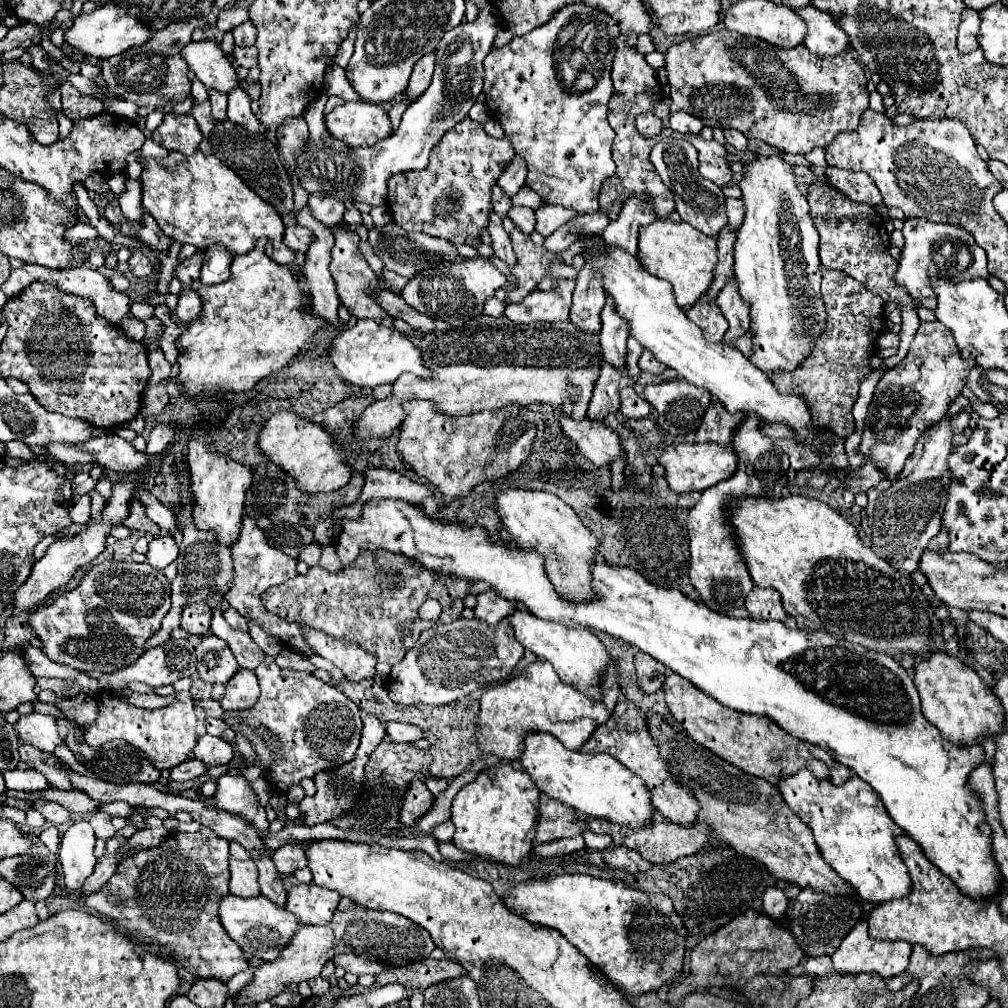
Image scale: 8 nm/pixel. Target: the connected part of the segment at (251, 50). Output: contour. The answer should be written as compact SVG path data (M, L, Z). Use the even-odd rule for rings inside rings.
M245 46L245 48L235 48L233 56L237 60L239 66L251 70L253 66L257 66L257 48L255 46Z

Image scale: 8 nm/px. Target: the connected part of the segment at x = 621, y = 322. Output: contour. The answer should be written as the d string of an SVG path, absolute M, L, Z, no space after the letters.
M607 298L607 304L601 312L603 328L599 332L599 342L603 350L603 360L611 362L613 366L625 364L625 342L629 338L629 322L621 318L613 306L613 298Z

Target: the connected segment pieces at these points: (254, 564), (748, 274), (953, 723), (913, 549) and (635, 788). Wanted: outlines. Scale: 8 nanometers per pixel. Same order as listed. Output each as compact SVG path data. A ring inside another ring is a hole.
M247 514L243 516L239 538L231 544L231 552L233 552L233 562L235 562L235 578L233 578L231 590L225 594L225 600L227 600L239 614L243 614L245 618L257 622L265 632L277 636L277 638L279 638L281 642L285 642L289 648L293 648L293 650L297 650L297 652L303 652L303 654L313 654L313 650L309 648L309 644L305 644L305 640L303 640L303 636L301 636L301 626L279 620L275 614L267 612L265 606L263 606L261 600L259 600L261 592L265 592L269 586L281 584L281 582L297 576L297 570L295 570L297 560L295 560L295 558L289 558L289 556L283 554L283 552L273 550L273 548L267 544L265 534L263 534L263 530L257 526L255 518L251 518L251 516L247 516Z
M781 152L773 156L757 154L755 160L743 164L743 180L739 188L743 192L745 220L737 230L735 242L735 278L739 282L741 296L751 304L753 326L753 354L749 360L763 372L793 370L801 358L809 354L813 342L825 328L825 306L821 300L821 272L819 272L819 234L809 218L807 198L797 186L793 164L781 158Z
M933 652L915 664L915 686L921 696L925 718L939 728L941 736L955 746L969 746L979 736L993 736L1003 728L1003 706L973 668L943 652Z
M961 410L955 416L945 416L941 422L933 424L919 440L905 462L903 472L893 480L883 480L877 486L867 490L869 504L865 508L867 520L871 526L873 550L877 556L891 562L897 570L911 574L917 570L917 562L927 542L939 534L941 514L945 510L945 502L949 500L949 464L947 458L951 454L953 436L963 434L969 428L971 416Z
M527 732L525 750L521 754L521 766L529 772L533 782L547 796L565 802L567 806L589 814L593 818L605 818L617 824L627 824L629 828L647 826L653 814L653 804L649 790L643 780L631 770L621 766L609 754L581 754L577 750L567 750L555 736L547 732Z

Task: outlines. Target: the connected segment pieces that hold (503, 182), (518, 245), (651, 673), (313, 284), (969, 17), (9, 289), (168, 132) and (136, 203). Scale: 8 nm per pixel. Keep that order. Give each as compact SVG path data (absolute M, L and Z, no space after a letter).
M515 156L511 160L511 164L505 168L505 172L501 174L501 178L497 180L497 184L501 186L501 190L505 192L505 196L513 198L525 184L525 176L527 176L527 168L525 168L525 162Z
M517 228L509 236L517 254L517 262L511 266L511 274L515 276L515 288L507 290L507 302L521 302L521 298L531 294L545 276L553 282L561 282L559 278L551 276L551 264L553 260L561 260L559 254L553 254L543 246L533 244L531 238L527 234L521 234L521 230Z
M639 652L635 656L635 670L637 670L639 688L645 694L655 694L661 690L663 680L665 680L665 672L667 672L667 668L661 666L661 662L657 662L655 658L651 658L645 652Z
M305 206L297 214L297 224L309 228L315 234L315 242L307 250L307 260L303 266L305 274L305 290L311 296L313 310L321 318L325 318L331 324L337 324L337 306L339 306L339 296L335 290L333 276L329 274L329 262L331 262L331 248L333 248L333 232L329 226L323 222L317 222L313 214L309 214L309 208Z
M977 10L963 12L963 20L959 24L959 36L957 36L957 50L961 54L969 54L979 48L979 42L977 42L979 24L981 24L981 18Z
M25 264L23 268L17 268L11 272L9 280L1 286L1 290L15 298L17 294L21 294L21 290L25 290L31 282L35 280L47 280L51 284L57 282L57 272L55 270L49 270L49 268L43 268L43 266L35 266L35 264Z
M165 114L163 124L151 138L167 150L177 150L189 156L199 148L203 134L191 114Z
M127 180L125 192L119 196L121 212L127 220L141 220L143 206L141 206L141 182L139 180Z

